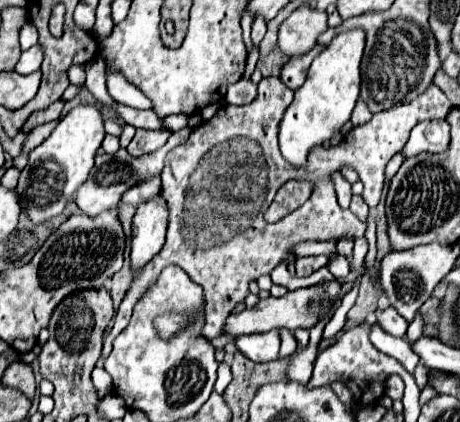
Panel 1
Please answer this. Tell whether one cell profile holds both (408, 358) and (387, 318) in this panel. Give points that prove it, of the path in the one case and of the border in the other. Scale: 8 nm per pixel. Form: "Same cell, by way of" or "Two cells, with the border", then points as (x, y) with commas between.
Two cells, with the border (373, 320), (378, 325), (380, 325), (380, 327), (382, 327), (382, 329), (384, 329), (386, 333), (389, 333), (394, 337), (405, 337)

